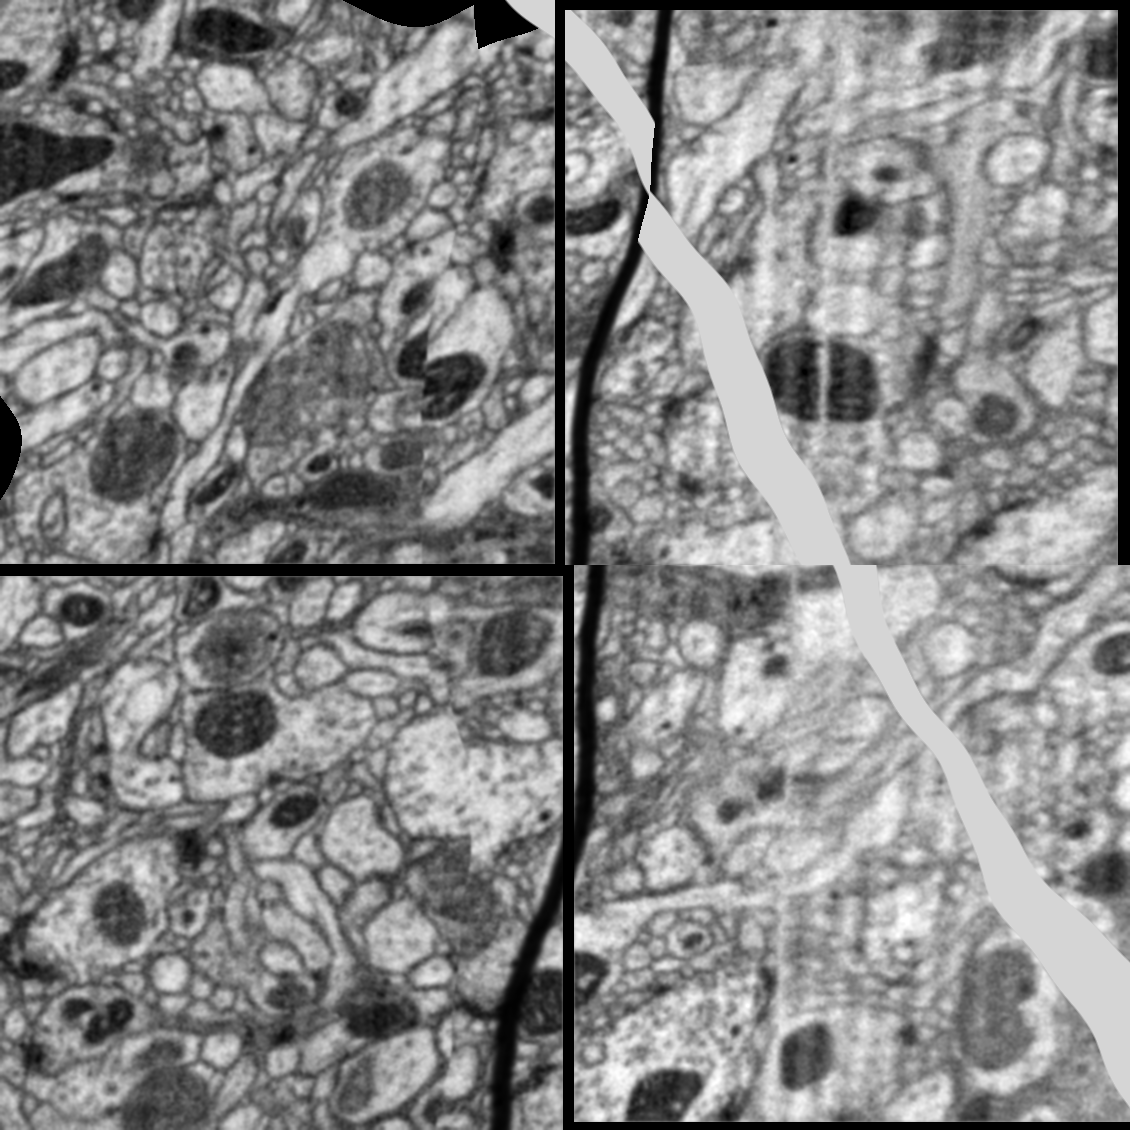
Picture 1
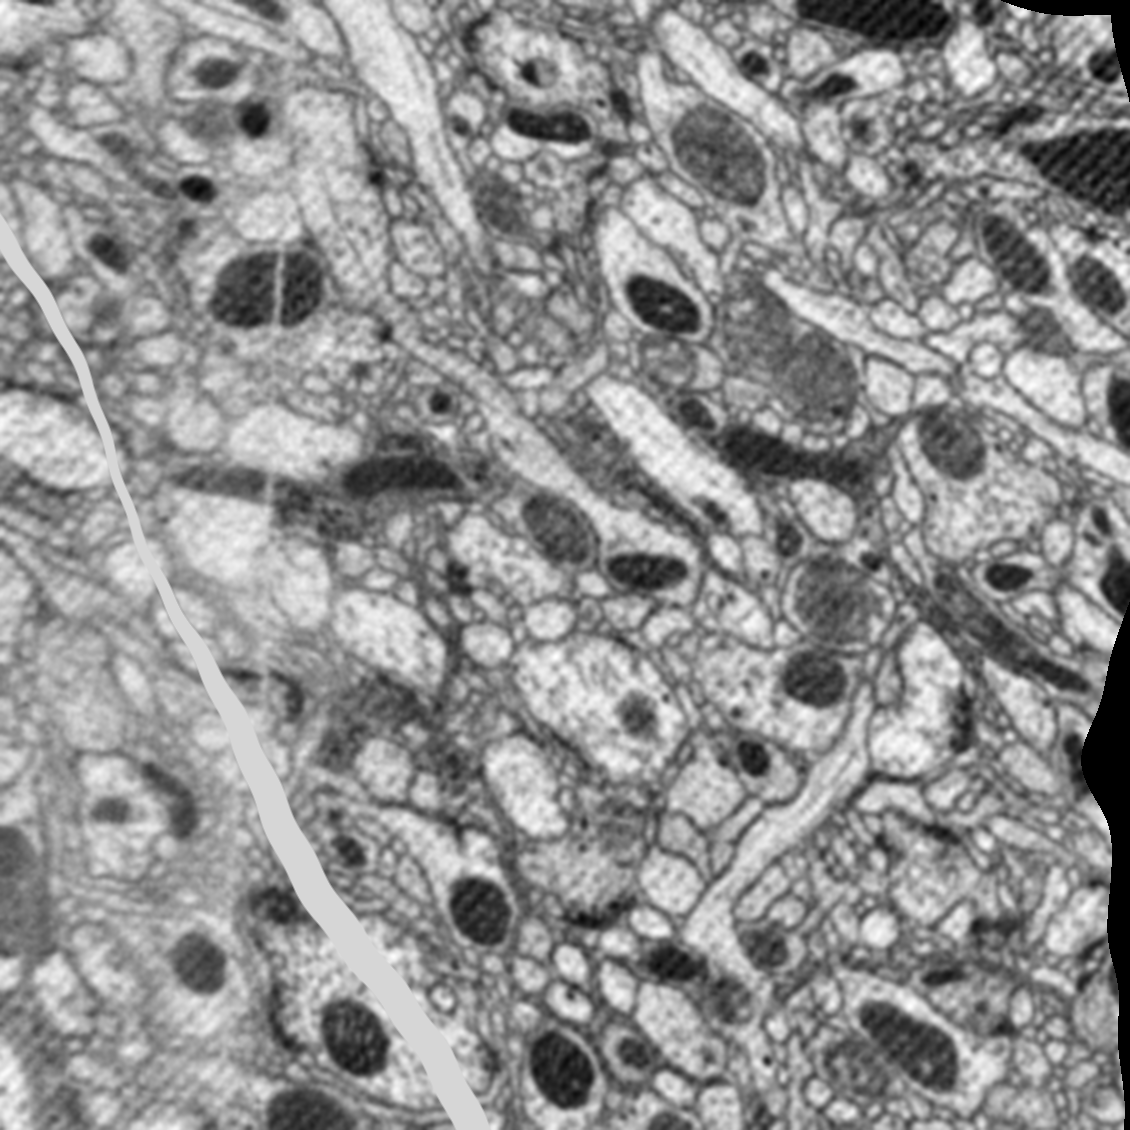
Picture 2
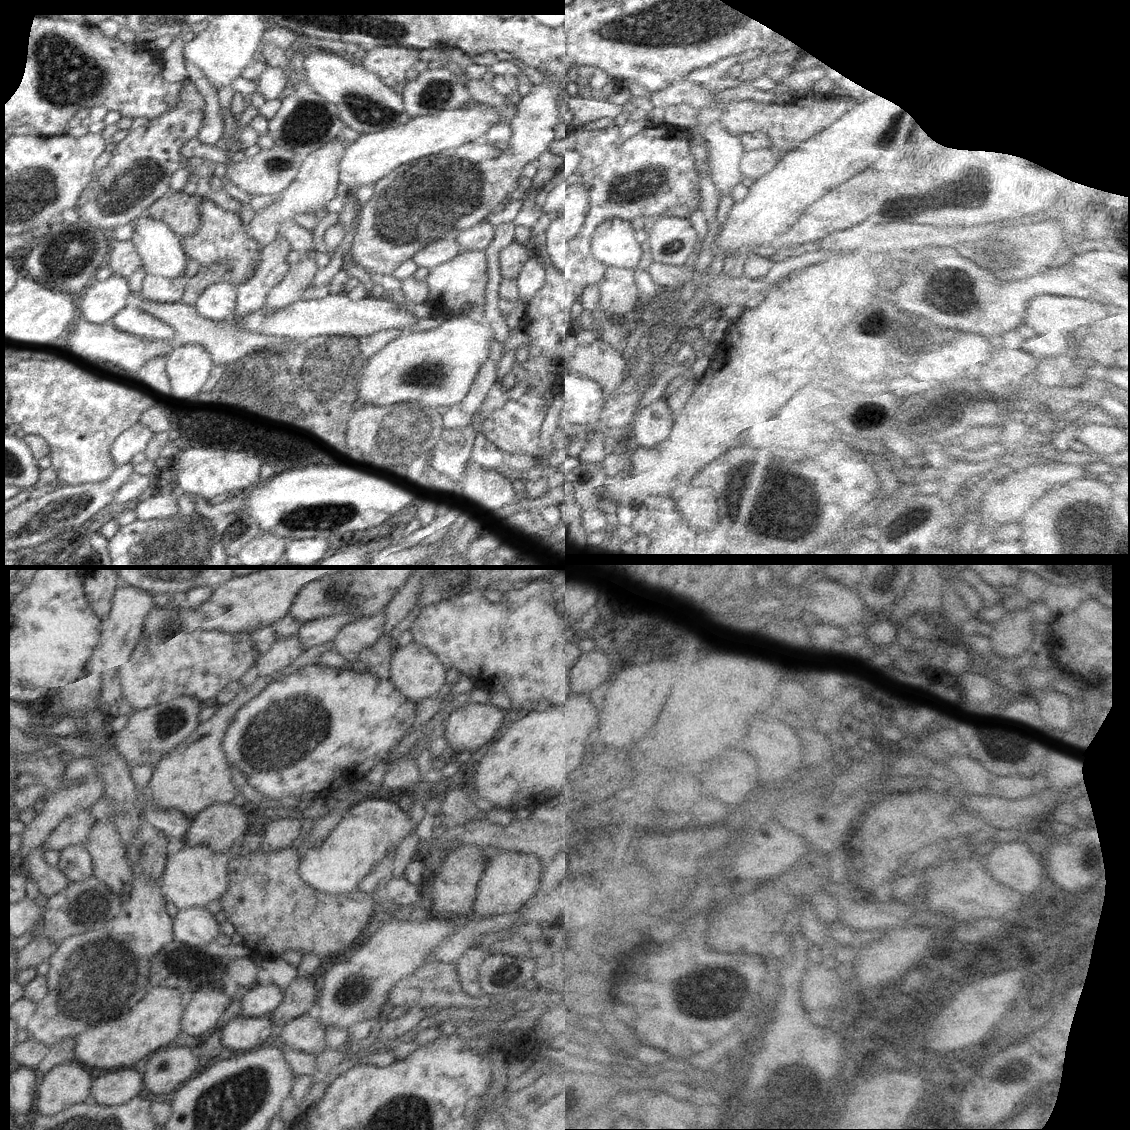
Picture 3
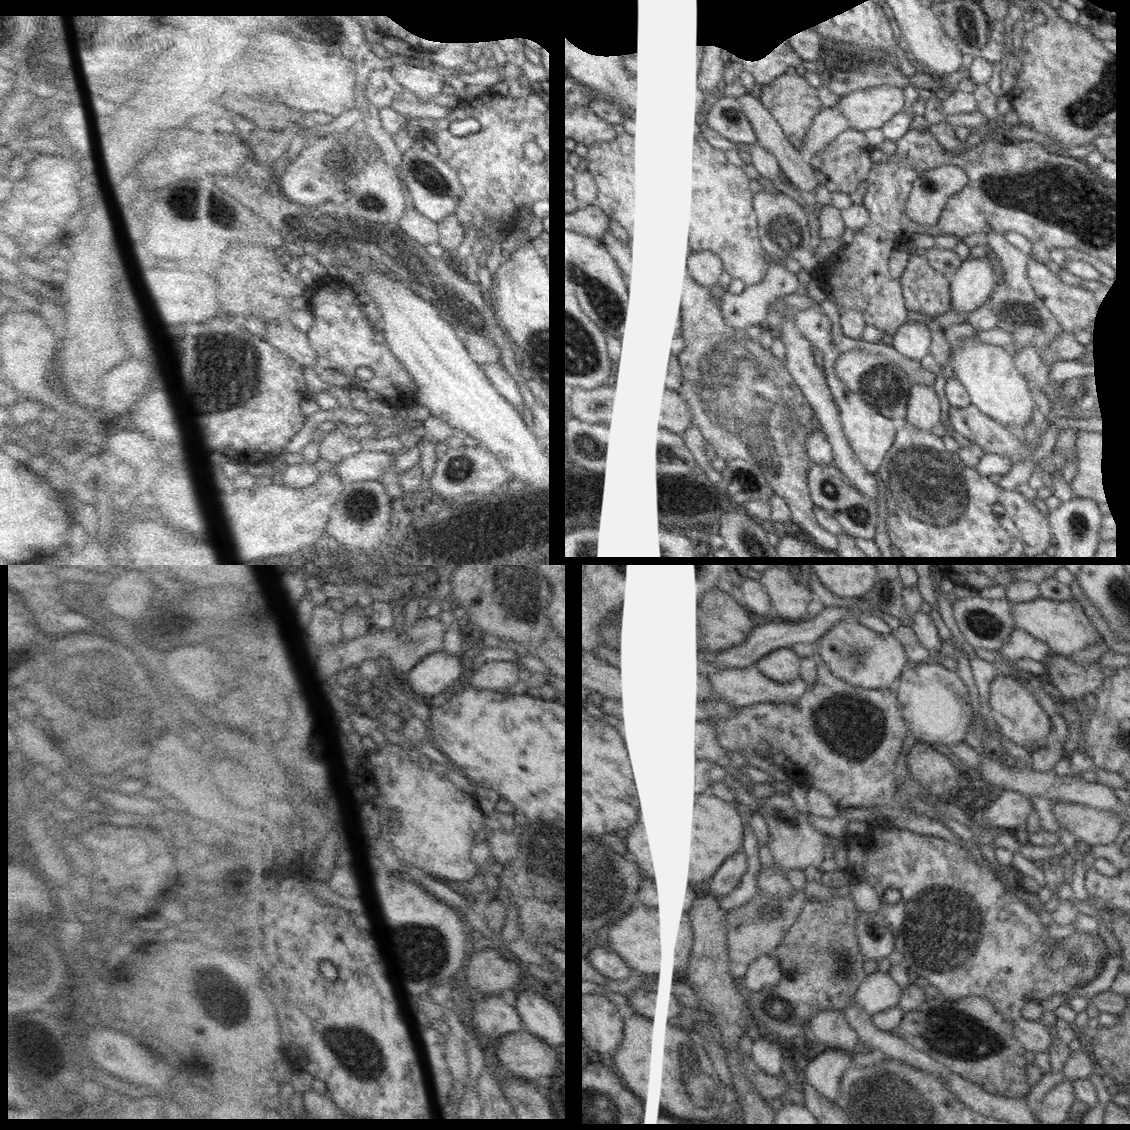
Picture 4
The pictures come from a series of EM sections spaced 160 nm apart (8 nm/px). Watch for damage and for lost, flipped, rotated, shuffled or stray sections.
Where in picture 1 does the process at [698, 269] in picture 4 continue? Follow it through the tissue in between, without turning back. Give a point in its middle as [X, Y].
[371, 270]

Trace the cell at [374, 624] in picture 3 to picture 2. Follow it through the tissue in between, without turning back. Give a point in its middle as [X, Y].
[626, 611]

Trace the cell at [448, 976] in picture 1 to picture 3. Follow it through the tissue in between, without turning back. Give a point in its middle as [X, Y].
[195, 927]

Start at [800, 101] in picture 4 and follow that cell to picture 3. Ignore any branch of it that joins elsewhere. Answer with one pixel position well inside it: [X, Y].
[390, 64]

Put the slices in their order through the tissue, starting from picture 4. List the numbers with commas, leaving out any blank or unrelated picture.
4, 1, 2, 3

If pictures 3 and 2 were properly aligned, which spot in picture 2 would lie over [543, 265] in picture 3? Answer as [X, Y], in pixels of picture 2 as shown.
[594, 167]

